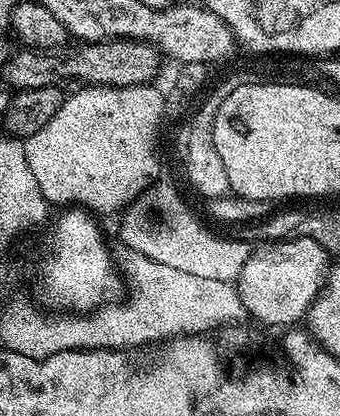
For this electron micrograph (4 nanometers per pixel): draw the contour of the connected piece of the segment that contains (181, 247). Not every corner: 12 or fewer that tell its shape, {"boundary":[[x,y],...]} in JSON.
{"boundary":[[178,201],[161,232],[145,204],[121,216],[126,249],[234,283],[252,243],[206,230]]}

